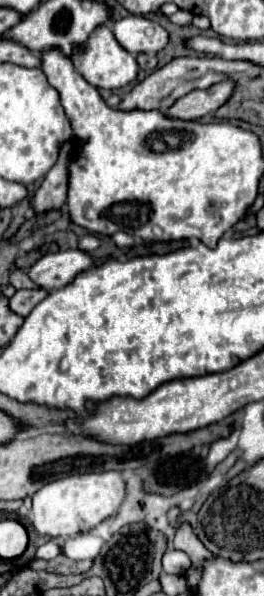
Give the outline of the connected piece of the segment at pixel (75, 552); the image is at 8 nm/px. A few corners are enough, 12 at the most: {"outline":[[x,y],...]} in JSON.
{"outline":[[81,534],[63,542],[71,560],[93,560],[103,540]]}

